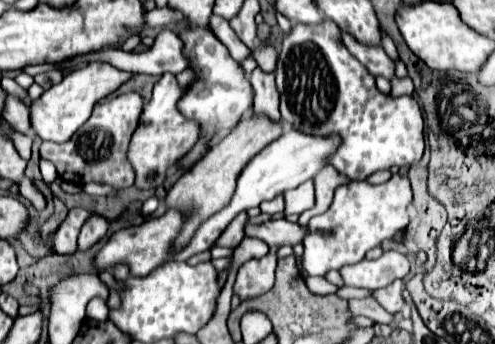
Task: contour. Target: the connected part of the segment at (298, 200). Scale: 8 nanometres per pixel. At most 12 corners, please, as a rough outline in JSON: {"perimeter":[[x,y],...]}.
{"perimeter":[[314,182],[286,190],[286,216],[314,206]]}

